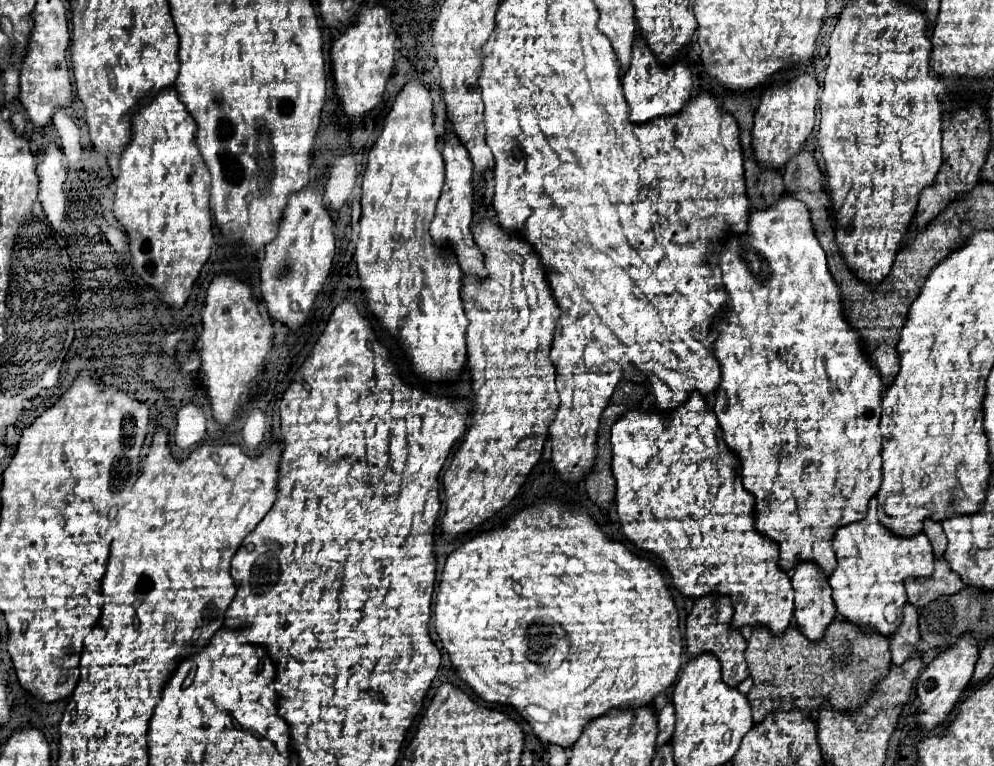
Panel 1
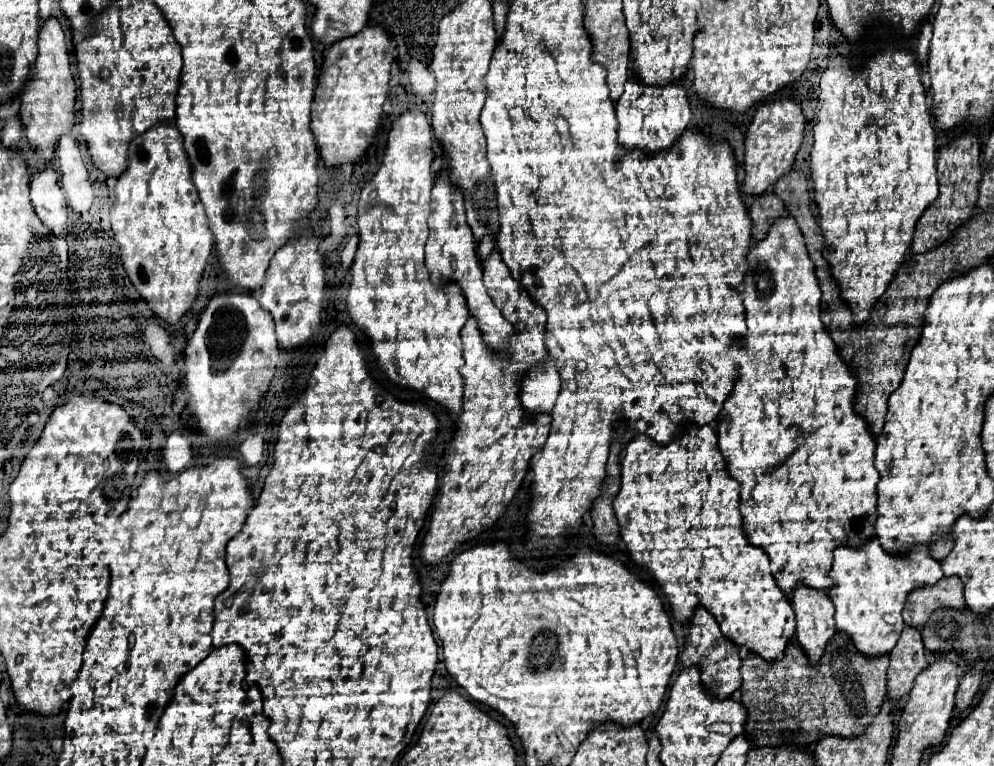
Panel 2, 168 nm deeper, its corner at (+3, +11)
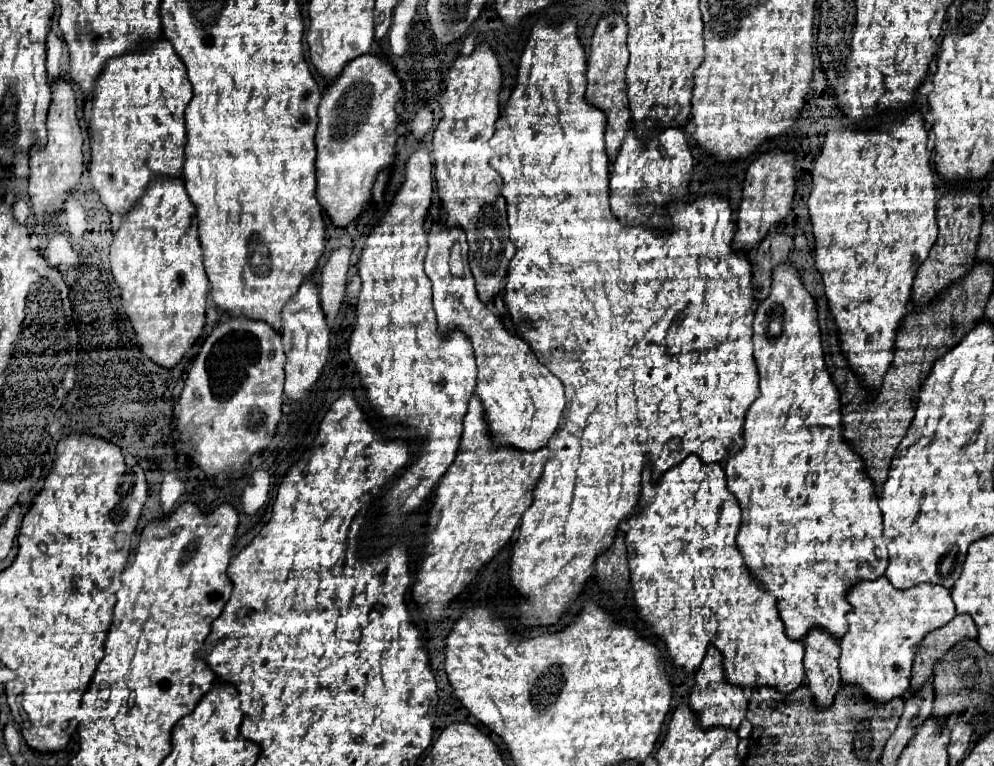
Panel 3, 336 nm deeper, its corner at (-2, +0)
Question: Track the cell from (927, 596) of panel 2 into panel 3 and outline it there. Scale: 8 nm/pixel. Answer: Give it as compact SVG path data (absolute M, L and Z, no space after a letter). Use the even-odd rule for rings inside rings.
M957 614L943 628L937 628L931 634L927 634L927 638L921 644L923 648L919 650L913 662L911 692L917 692L933 676L933 666L941 660L941 656L965 638L977 638L977 628L969 614Z

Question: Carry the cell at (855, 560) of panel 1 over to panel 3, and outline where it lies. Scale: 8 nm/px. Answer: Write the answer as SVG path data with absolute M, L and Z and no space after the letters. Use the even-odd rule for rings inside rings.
M883 576L875 582L859 582L847 596L853 610L847 616L849 630L841 638L841 684L855 684L875 704L903 698L909 692L911 666L921 640L955 616L951 592L935 584L917 584L909 590L895 590Z

